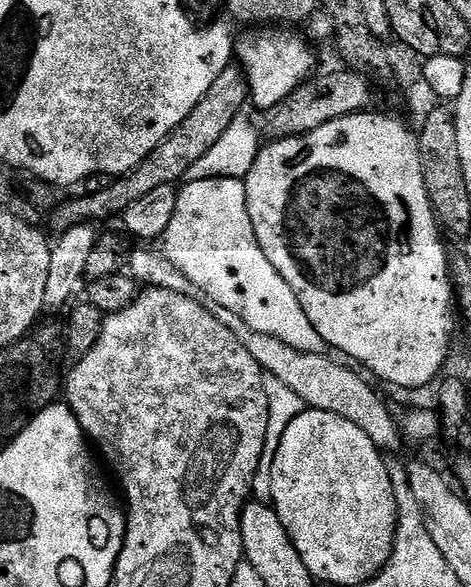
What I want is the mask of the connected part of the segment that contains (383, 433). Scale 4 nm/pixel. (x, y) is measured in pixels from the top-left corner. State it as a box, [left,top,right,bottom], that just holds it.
[218,310,401,453]

